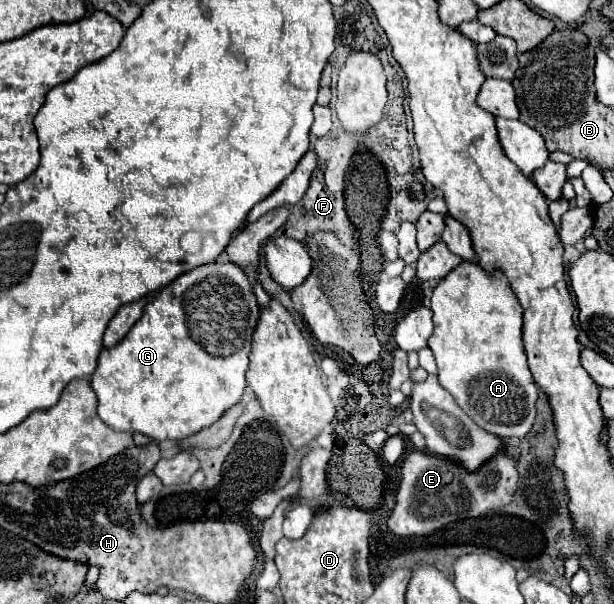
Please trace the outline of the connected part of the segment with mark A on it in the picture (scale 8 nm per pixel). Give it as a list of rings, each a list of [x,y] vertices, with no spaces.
[[[461,262],[455,270],[451,270],[433,290],[431,310],[435,330],[429,338],[429,348],[435,356],[439,368],[441,386],[451,392],[457,404],[479,424],[483,430],[505,438],[523,438],[535,420],[535,400],[539,396],[539,386],[535,384],[527,356],[521,342],[521,304],[515,298],[507,278],[495,270],[487,272],[477,266],[477,262]]]

